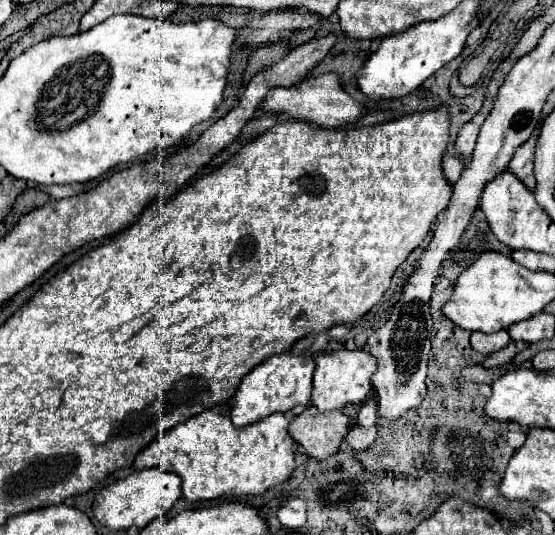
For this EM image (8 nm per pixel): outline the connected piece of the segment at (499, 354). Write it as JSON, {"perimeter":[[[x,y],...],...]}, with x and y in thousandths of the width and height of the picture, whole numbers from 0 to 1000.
{"perimeter":[[[921,637],[914,649],[906,649],[903,656],[892,656],[885,660],[874,675],[870,675],[870,686],[899,686],[899,682],[910,682],[917,679],[932,660],[939,660],[942,652],[950,652],[953,645],[942,641],[942,637]]]}

